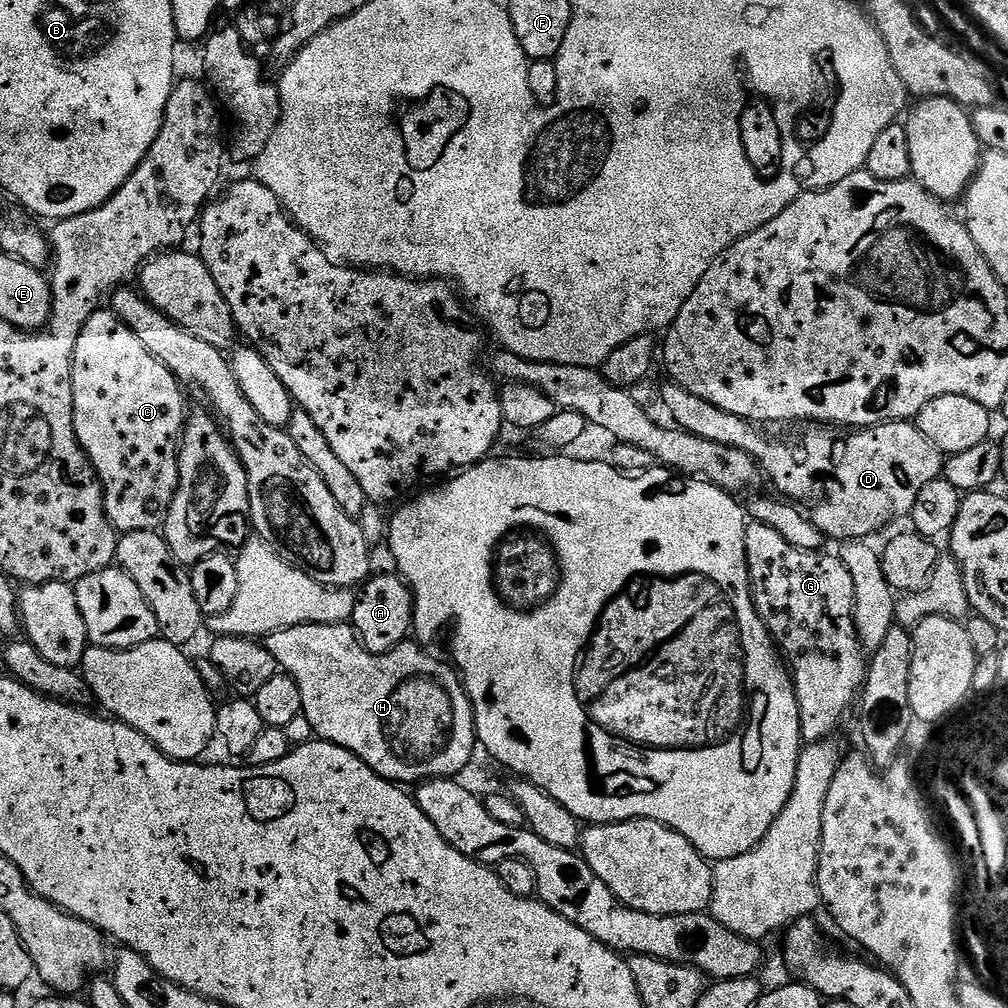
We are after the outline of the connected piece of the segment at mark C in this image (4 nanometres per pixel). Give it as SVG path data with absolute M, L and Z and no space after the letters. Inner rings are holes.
M98 310L82 326L78 346L74 346L72 385L74 430L80 449L88 456L100 479L104 509L112 527L120 534L138 530L157 531L168 516L168 507L172 505L180 481L178 458L180 435L184 433L186 423L185 389L174 373L162 366L162 362L158 362L146 346L142 346L138 334L134 334L134 330L123 324L111 310Z

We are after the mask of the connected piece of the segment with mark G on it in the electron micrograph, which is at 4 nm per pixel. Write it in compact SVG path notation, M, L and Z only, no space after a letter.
M755 522L748 524L746 530L746 562L748 563L748 577L752 587L752 605L758 610L762 622L768 627L768 633L772 635L776 642L776 647L782 653L792 673L792 685L798 698L798 714L800 715L800 734L805 741L819 742L825 738L831 737L832 731L840 724L840 719L844 716L848 704L855 705L858 697L861 695L861 689L864 687L864 680L867 678L868 663L866 659L866 649L860 642L860 635L856 633L856 623L854 622L854 584L850 578L850 570L846 570L844 563L840 561L839 555L828 553L828 550L802 550L798 546L790 546L778 530L774 530L765 524Z

